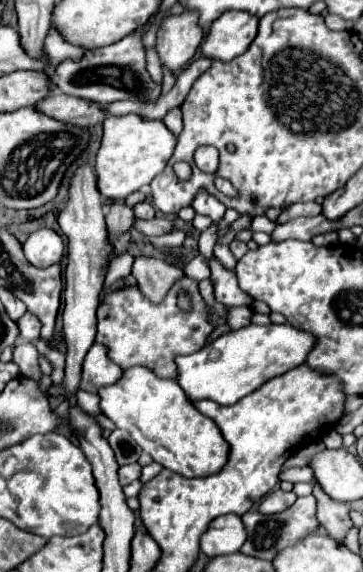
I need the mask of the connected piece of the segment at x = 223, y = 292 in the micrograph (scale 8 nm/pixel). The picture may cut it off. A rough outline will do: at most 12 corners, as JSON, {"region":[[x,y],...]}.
{"region":[[210,261],[214,299],[226,307],[250,305],[232,271]]}

